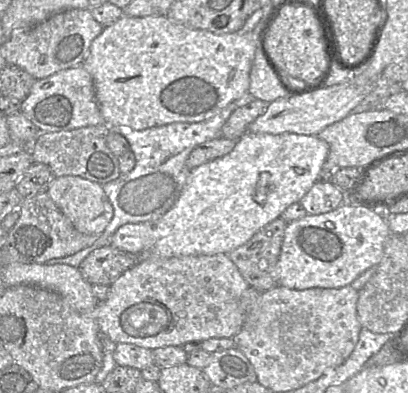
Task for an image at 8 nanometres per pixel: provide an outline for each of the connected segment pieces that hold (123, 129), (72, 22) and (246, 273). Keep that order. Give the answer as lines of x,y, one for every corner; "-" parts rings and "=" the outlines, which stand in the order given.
247,92
241,98
229,103
212,118
200,122
174,122
144,130
134,130
128,126
111,127
127,139
136,159
135,167
129,173
121,173
117,179
101,185
114,209
111,221
91,246
73,255
52,258
40,264
68,264
79,267
92,251
110,245
111,238
119,227
127,223
155,223
159,220
174,206
184,190
190,173
186,160
191,151
205,141
221,137
221,129
232,112
254,99
255,97
=
66,9
28,29
13,33
1,44
1,52
7,64
19,66
38,80
60,70
82,65
92,41
103,28
90,9
=
280,217
261,228
244,245
227,254
249,286
258,292
277,286
275,266
287,224

